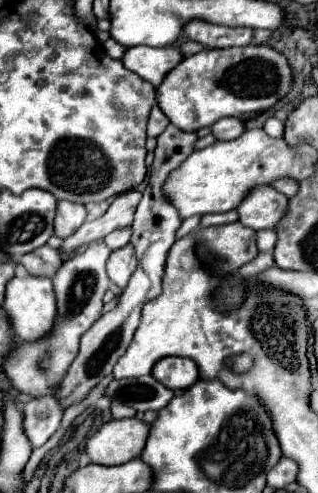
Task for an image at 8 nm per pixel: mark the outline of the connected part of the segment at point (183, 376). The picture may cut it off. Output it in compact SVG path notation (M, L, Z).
M163 357L153 365L153 373L159 383L169 389L189 389L197 379L199 371L191 359L185 357Z

